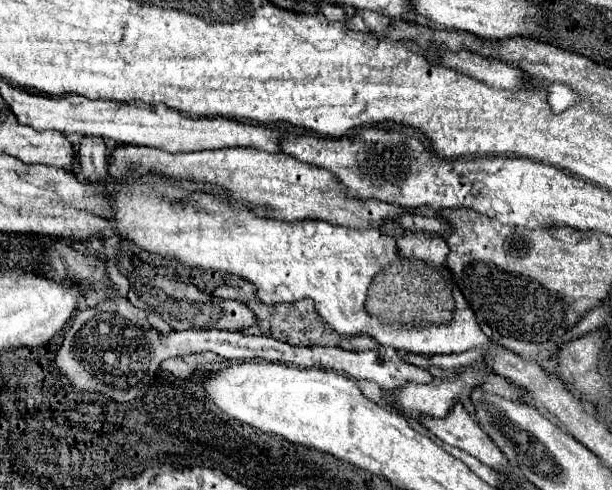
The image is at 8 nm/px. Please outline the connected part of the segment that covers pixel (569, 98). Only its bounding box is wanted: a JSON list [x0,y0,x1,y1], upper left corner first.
[541,82,579,112]

